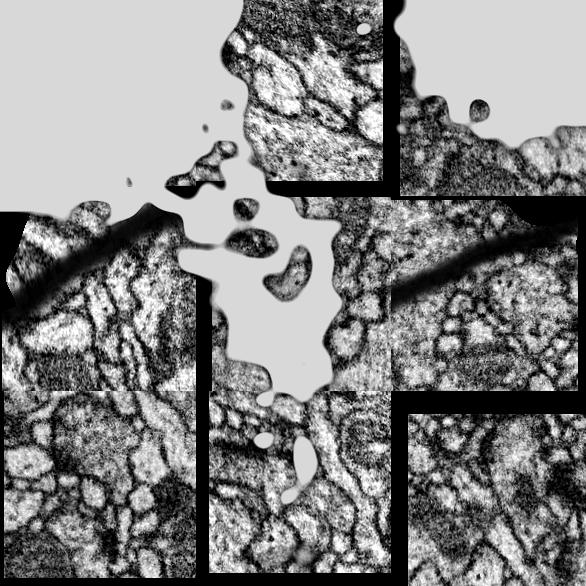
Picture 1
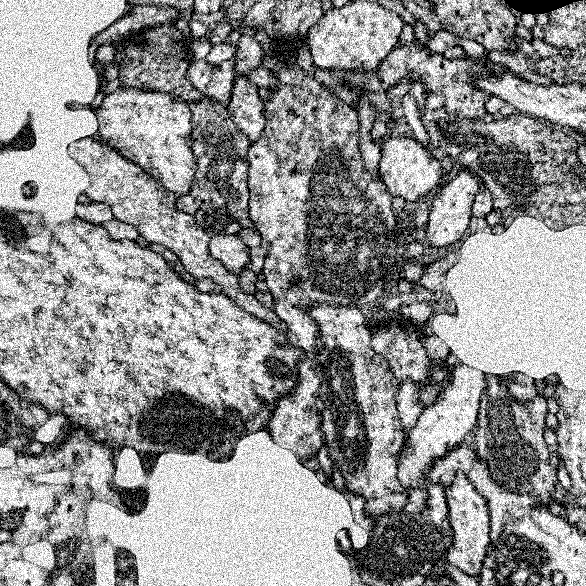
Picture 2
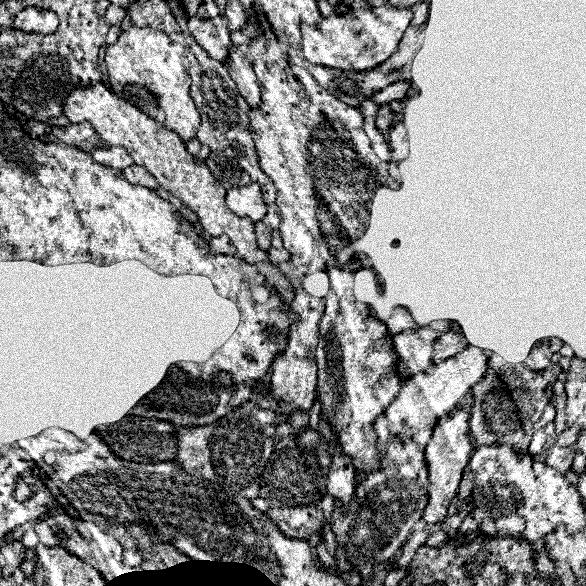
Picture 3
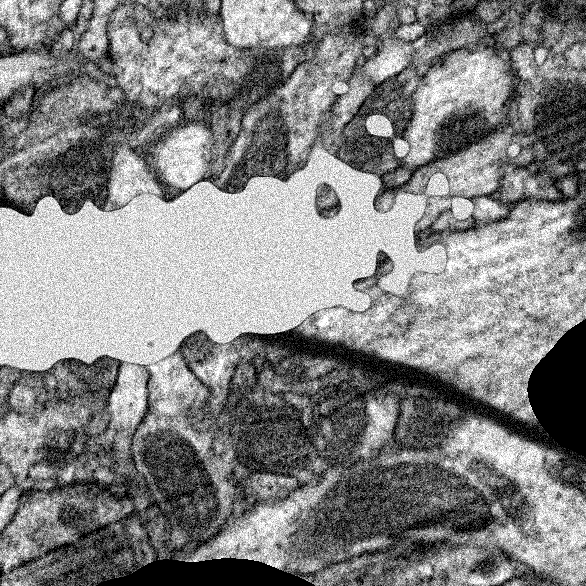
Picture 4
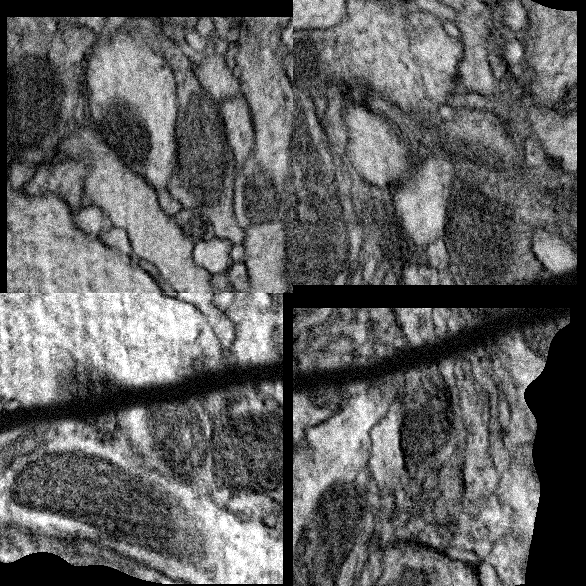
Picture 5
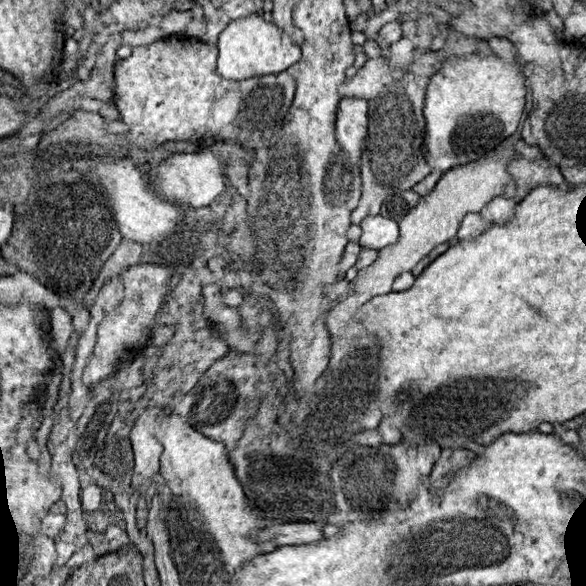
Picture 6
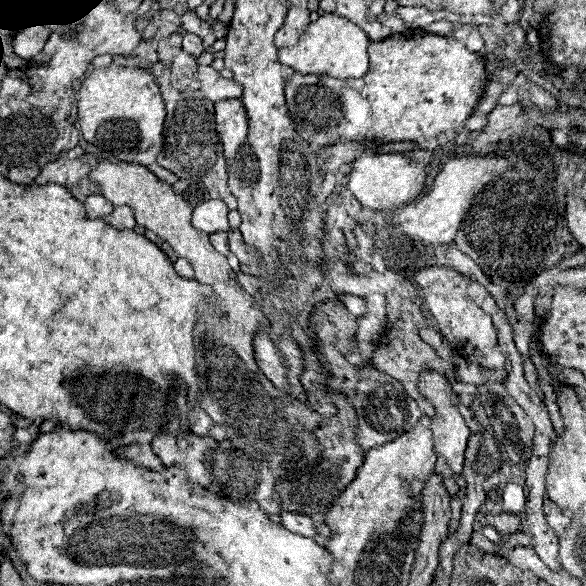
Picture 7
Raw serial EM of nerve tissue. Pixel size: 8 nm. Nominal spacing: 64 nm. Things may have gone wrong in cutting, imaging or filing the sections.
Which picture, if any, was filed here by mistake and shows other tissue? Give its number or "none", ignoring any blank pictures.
1

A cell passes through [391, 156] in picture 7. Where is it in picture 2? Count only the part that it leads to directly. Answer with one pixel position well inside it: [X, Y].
[409, 170]

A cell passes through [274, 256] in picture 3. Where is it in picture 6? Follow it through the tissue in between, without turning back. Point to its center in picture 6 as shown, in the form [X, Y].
[337, 291]

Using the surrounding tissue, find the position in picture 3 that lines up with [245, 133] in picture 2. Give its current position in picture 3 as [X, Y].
[240, 92]

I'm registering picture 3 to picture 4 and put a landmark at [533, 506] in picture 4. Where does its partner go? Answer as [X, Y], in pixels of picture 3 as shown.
[18, 476]

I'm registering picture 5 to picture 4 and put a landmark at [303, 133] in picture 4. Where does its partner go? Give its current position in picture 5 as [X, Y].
[272, 152]

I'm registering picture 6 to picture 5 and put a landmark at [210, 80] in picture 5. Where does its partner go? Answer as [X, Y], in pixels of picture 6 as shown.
[383, 80]

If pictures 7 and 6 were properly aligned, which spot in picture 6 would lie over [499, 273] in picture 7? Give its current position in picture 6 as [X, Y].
[81, 279]

